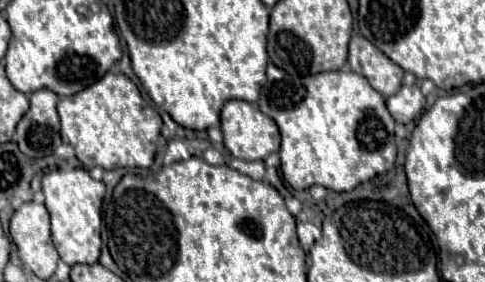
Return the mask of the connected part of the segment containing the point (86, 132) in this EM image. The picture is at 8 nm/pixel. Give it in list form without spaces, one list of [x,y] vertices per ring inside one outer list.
[[[107,73],[91,87],[71,97],[61,97],[57,113],[61,119],[61,139],[75,149],[75,155],[85,169],[153,165],[163,121],[161,115],[143,101],[137,85],[123,73]]]

